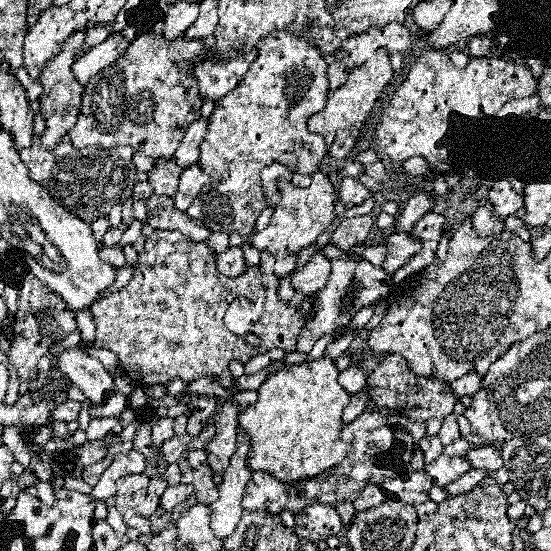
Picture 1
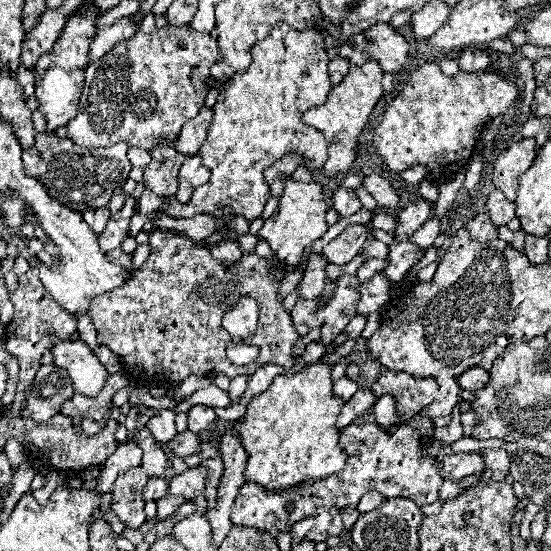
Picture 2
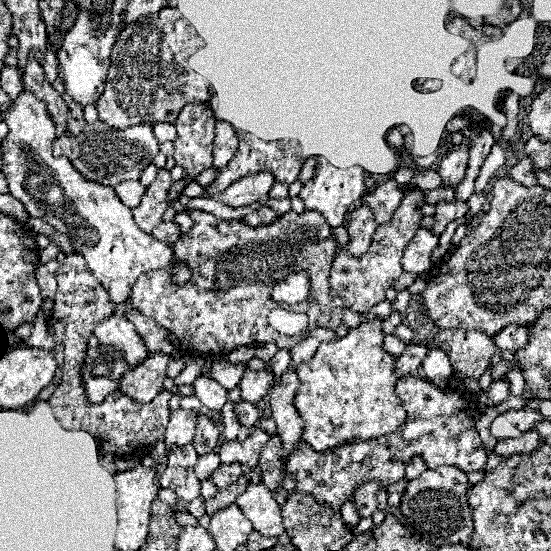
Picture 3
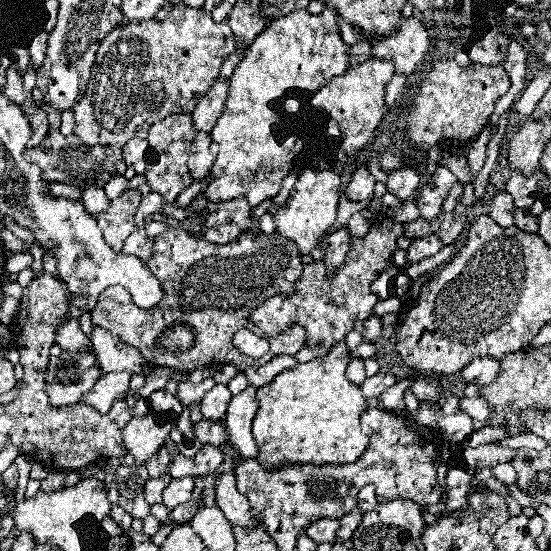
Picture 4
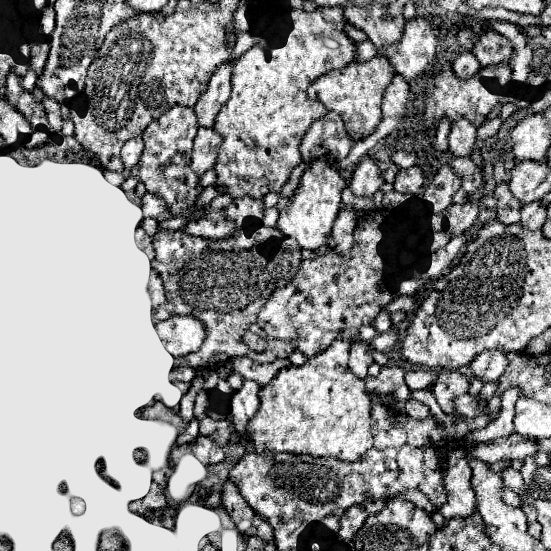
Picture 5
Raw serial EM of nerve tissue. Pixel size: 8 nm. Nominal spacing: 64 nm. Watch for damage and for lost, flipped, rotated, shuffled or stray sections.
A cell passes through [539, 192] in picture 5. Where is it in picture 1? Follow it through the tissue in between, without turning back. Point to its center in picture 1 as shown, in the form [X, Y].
[505, 202]

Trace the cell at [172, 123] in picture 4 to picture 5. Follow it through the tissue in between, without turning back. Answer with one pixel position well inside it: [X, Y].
[175, 133]

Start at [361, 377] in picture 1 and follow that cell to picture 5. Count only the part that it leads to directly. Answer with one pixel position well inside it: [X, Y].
[360, 359]

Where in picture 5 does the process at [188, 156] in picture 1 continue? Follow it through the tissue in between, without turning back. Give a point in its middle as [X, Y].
[219, 92]

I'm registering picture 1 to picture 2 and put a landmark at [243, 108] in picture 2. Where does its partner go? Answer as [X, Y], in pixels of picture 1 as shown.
[244, 110]

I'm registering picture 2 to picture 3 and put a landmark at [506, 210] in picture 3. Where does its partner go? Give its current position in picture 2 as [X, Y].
[469, 257]

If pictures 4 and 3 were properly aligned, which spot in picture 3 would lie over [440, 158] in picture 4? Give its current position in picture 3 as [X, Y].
[465, 120]

